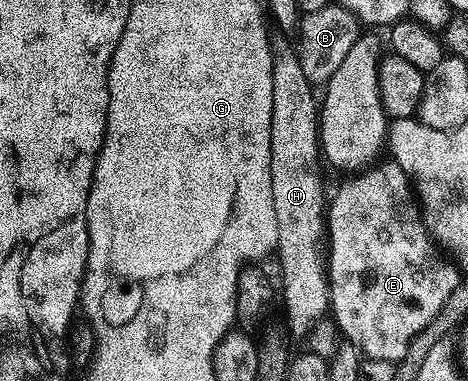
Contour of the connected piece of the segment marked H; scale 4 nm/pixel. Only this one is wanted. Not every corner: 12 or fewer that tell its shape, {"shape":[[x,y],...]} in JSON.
{"shape":[[270,37],[270,187],[286,329],[330,309],[320,115],[293,38]]}

